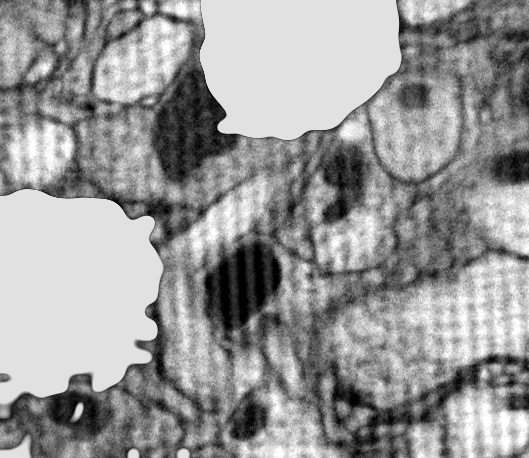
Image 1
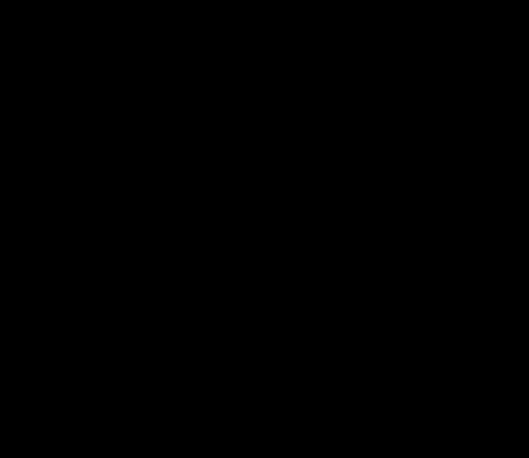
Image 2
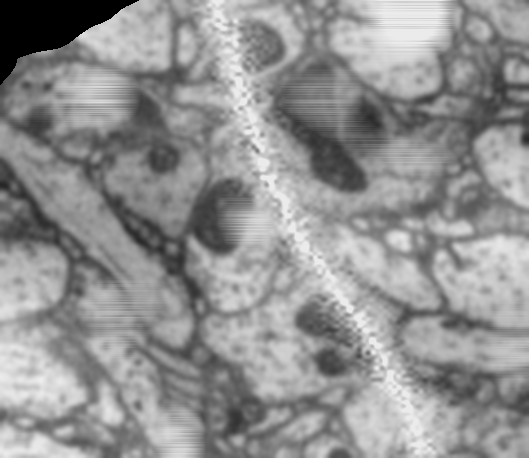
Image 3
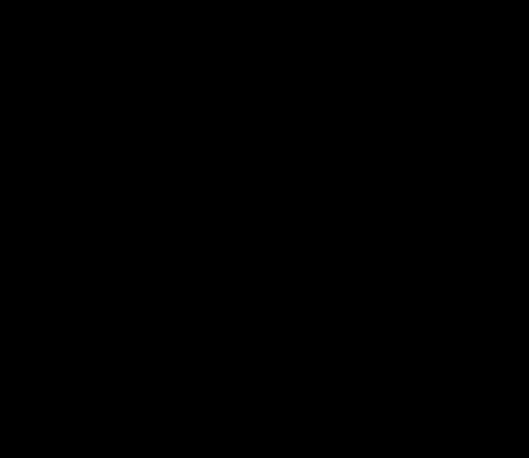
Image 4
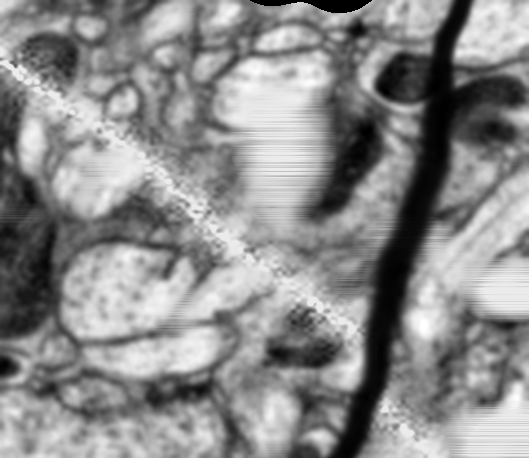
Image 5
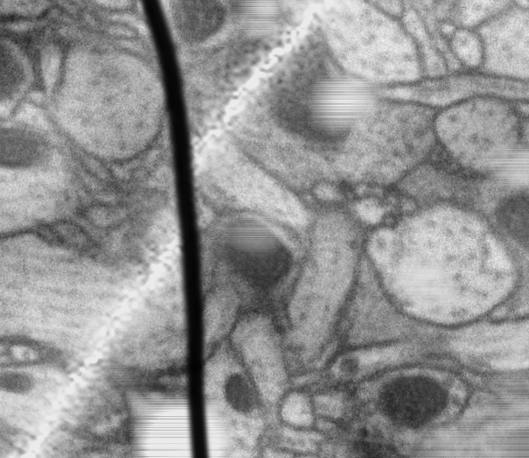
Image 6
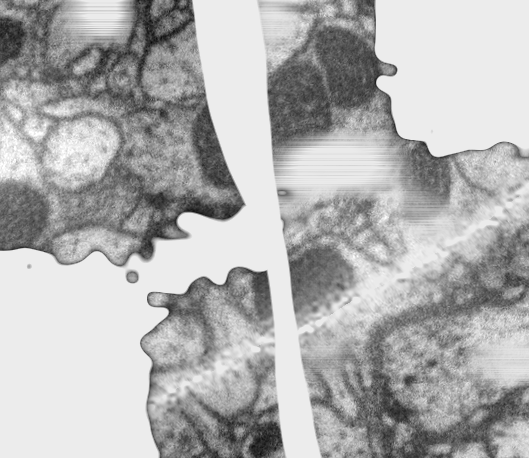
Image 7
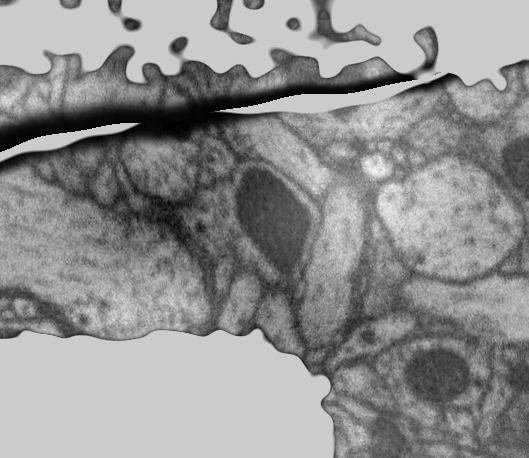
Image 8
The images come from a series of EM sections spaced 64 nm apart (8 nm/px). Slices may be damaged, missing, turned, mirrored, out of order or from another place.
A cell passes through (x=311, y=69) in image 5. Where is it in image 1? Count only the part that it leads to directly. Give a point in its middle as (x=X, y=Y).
(x=141, y=63)

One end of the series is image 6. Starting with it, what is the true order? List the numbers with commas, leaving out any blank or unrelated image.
6, 8, 1, 7, 3, 5

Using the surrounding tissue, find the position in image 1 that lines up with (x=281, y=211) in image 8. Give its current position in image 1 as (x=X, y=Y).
(x=234, y=274)

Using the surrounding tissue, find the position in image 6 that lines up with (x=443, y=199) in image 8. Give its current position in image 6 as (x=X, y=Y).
(x=434, y=249)

